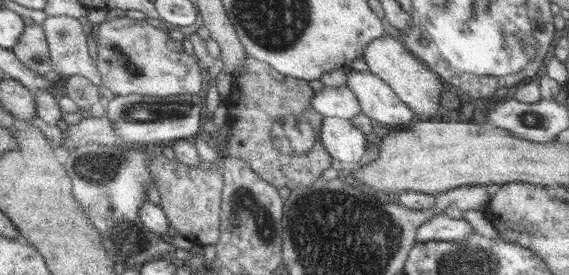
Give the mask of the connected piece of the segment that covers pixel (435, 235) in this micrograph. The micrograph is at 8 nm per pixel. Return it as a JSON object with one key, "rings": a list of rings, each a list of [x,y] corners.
{"rings":[[[445,212],[438,213],[422,224],[421,227],[418,227],[415,242],[429,240],[462,241],[474,231],[464,216],[460,219],[455,219]]]}

